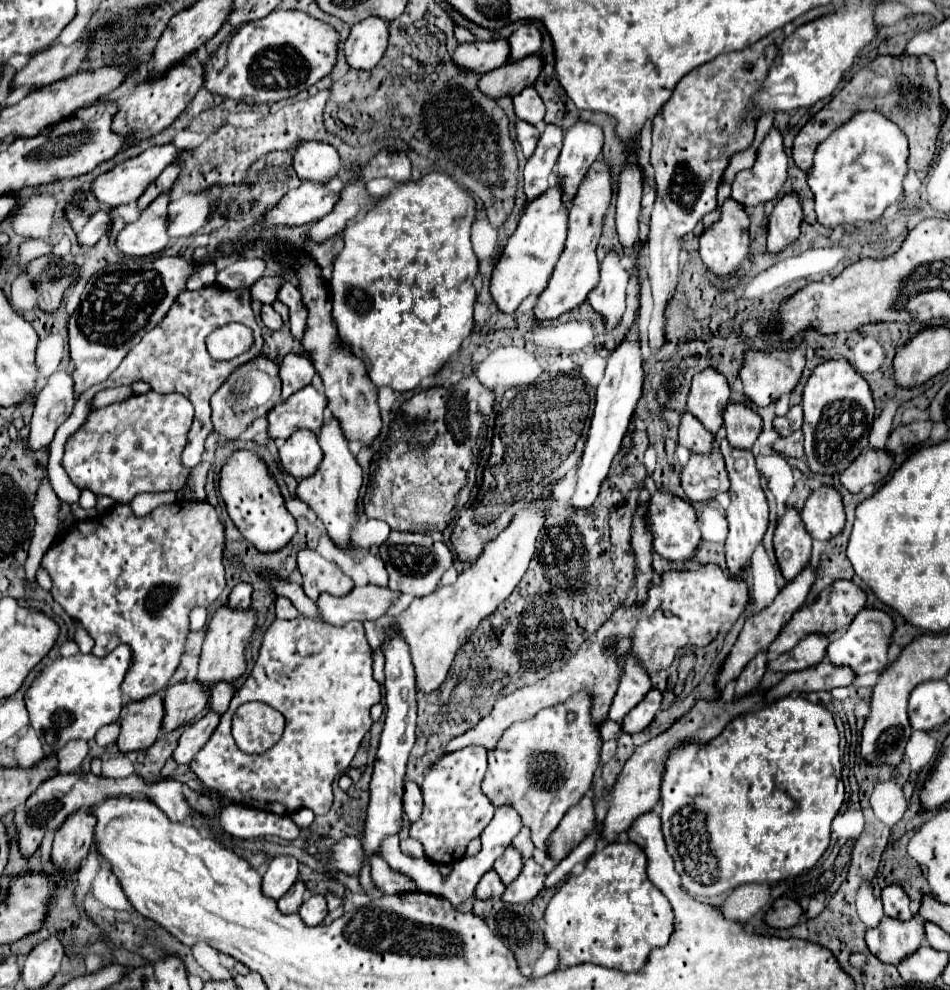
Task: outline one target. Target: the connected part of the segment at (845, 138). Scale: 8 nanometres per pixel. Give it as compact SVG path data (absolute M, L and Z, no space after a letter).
M859 111L817 145L807 183L815 195L817 219L827 227L855 221L877 221L883 211L901 199L901 181L907 173L907 137L877 111Z

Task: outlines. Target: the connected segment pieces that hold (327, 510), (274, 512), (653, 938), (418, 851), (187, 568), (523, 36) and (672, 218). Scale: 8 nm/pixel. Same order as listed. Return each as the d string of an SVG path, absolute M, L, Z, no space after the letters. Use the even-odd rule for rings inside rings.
M329 417L325 427L321 427L319 445L321 445L325 457L323 457L319 469L313 475L309 475L309 479L299 481L297 497L301 501L305 501L315 511L315 515L323 521L333 543L337 543L337 547L347 547L349 539L351 539L351 523L357 519L355 505L357 505L363 473L361 473L361 467L355 459L355 455L347 447L345 433L341 431L341 425L337 423L337 419Z
M237 449L225 461L219 473L219 495L225 501L227 513L243 537L259 551L283 549L297 531L293 515L285 509L285 499L279 485L269 475L265 461L247 449Z
M609 843L601 851L595 851L581 875L569 877L545 911L545 941L549 947L555 947L561 957L561 967L579 965L579 963L597 963L609 969L621 969L625 973L639 971L653 947L663 947L673 933L673 909L667 897L653 887L647 873L647 857L635 843Z
M407 837L407 839L401 841L401 851L403 851L405 855L409 855L409 857L425 857L421 843L417 843L417 841L411 839L411 837Z
M207 501L165 503L145 517L135 517L129 505L115 505L111 511L93 521L79 521L65 529L49 547L41 565L53 581L51 595L79 621L95 639L93 655L107 655L119 643L127 643L133 651L133 665L127 673L123 693L131 701L145 699L167 687L183 655L185 637L189 633L189 613L195 607L209 607L225 587L223 549L225 533L217 511Z
M523 23L509 37L511 59L523 59L527 55L537 53L541 49L541 43L543 43L543 37L541 37L541 31L535 27L535 23Z
M763 37L755 45L719 55L711 63L697 67L685 75L671 99L661 107L653 119L653 149L651 165L655 169L655 207L651 213L651 231L647 239L649 251L649 281L653 289L655 307L649 323L649 345L655 353L663 341L663 311L673 295L679 277L681 239L717 207L717 187L729 161L735 153L751 147L755 139L755 123L741 123L749 99L757 95L769 67L777 57L777 47L771 37Z

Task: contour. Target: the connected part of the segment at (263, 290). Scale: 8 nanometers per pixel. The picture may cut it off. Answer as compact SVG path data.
M261 277L257 283L253 283L249 293L251 293L253 301L273 303L275 297L277 297L277 287L279 287L279 279L277 277Z

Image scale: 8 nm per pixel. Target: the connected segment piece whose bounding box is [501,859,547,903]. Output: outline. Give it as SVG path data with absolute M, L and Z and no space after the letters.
M527 859L521 875L505 889L501 899L505 903L529 903L543 889L545 877L547 875L541 865L537 865L533 859Z

